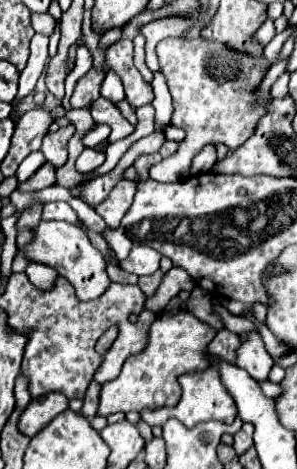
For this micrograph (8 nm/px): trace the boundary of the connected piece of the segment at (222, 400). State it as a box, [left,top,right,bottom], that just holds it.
[139,366,237,428]

